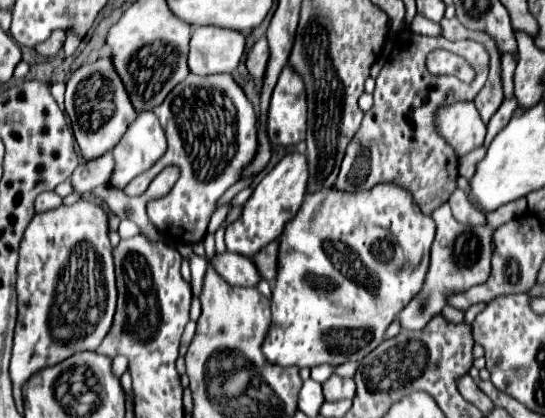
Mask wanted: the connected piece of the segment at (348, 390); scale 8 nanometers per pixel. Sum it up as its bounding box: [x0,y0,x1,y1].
[322,375,356,401]

